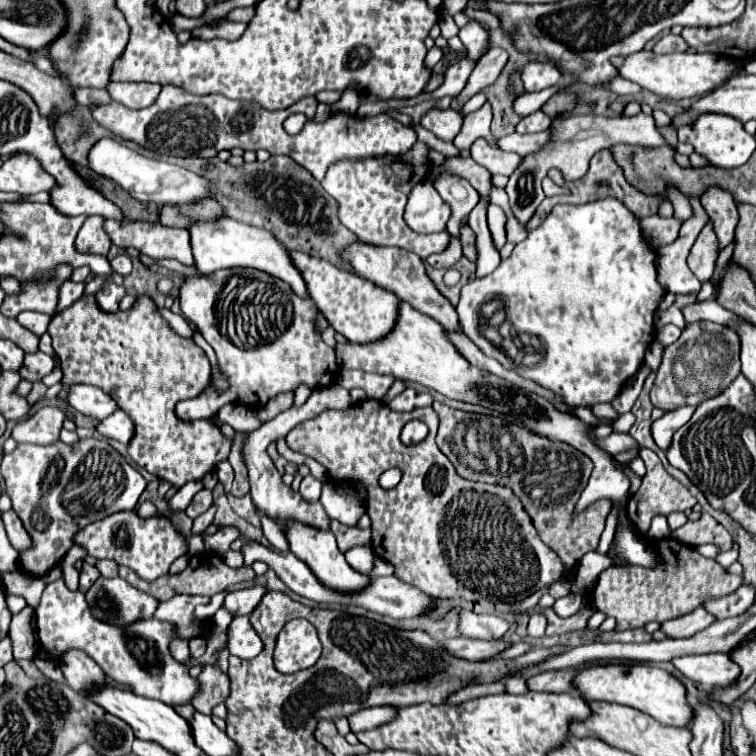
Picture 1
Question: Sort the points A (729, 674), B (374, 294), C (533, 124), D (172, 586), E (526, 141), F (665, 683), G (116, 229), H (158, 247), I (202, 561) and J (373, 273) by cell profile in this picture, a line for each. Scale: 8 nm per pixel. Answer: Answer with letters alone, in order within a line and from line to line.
A
B
C
D I
E
F
G H
J

